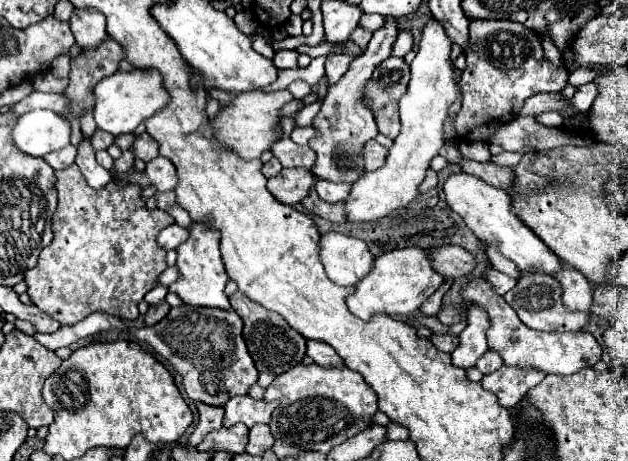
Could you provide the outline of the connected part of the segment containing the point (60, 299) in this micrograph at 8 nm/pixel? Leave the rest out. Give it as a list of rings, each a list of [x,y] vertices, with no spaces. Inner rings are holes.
[[[72,164],[70,168],[56,172],[56,190],[58,190],[58,208],[52,216],[52,242],[40,252],[38,264],[26,272],[24,280],[28,284],[28,296],[34,306],[50,314],[60,324],[76,324],[92,312],[108,312],[118,318],[136,320],[138,302],[148,290],[156,286],[156,278],[166,270],[166,250],[158,246],[156,236],[166,226],[174,224],[174,218],[164,210],[148,210],[142,200],[142,186],[128,182],[124,186],[112,178],[112,184],[106,188],[90,188],[80,168]]]

